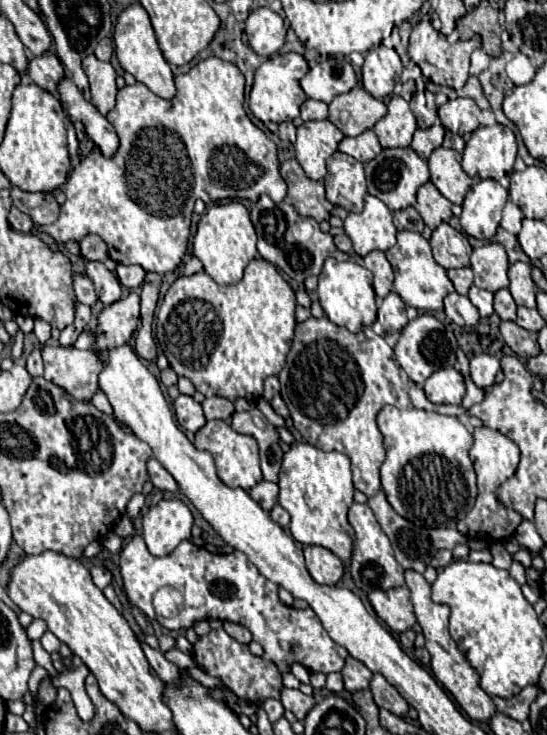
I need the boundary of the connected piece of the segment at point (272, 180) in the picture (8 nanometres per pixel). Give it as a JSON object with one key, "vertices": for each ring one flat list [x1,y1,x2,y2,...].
{"vertices":[[207,58,187,74,177,76,175,86,177,96,173,100,155,96,139,82,117,92,117,106,109,112,107,120,121,138,119,152,113,158,105,158,99,150,93,150,79,162,65,184,67,200,61,206,59,220,49,226,39,226,39,232,51,236,55,242,69,242,71,238,79,242,87,234,99,234,115,262,139,264,147,272,165,274,179,266,187,250,195,200,217,202,239,198,257,202,261,194,267,194,273,202,285,198,287,184,279,174,277,146,249,120,243,108,245,78,239,68,219,58]]}

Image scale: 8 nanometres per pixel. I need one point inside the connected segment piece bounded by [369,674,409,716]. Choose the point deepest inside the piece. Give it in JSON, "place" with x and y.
{"place":[385,696]}

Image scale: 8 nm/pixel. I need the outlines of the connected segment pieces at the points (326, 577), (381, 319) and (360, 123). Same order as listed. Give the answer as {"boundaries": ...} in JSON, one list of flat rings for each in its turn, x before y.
{"boundaries":[[[305,546,305,564,311,578,327,586,333,586,345,572,341,560,331,550,321,546]],[[389,292,383,300,383,304,379,306,379,314,377,314,377,322,383,326,383,330,387,334,393,332,401,332,405,328,407,314,405,314,405,304,401,300,401,296,397,292]],[[355,86,347,94,339,94,329,104,329,120,337,126,339,126,339,122,337,122,339,110,347,110,351,114,351,120,347,122,347,126,341,126,341,132,345,136,359,136,361,132,373,128,375,122,387,114,385,102,373,98,361,86]]]}

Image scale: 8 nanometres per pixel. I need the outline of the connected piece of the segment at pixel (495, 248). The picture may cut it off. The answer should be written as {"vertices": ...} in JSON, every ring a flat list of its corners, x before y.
{"vertices":[[491,242,481,248,475,248,471,254,471,270,475,272,475,286,489,292,509,288,509,260,501,244]]}

